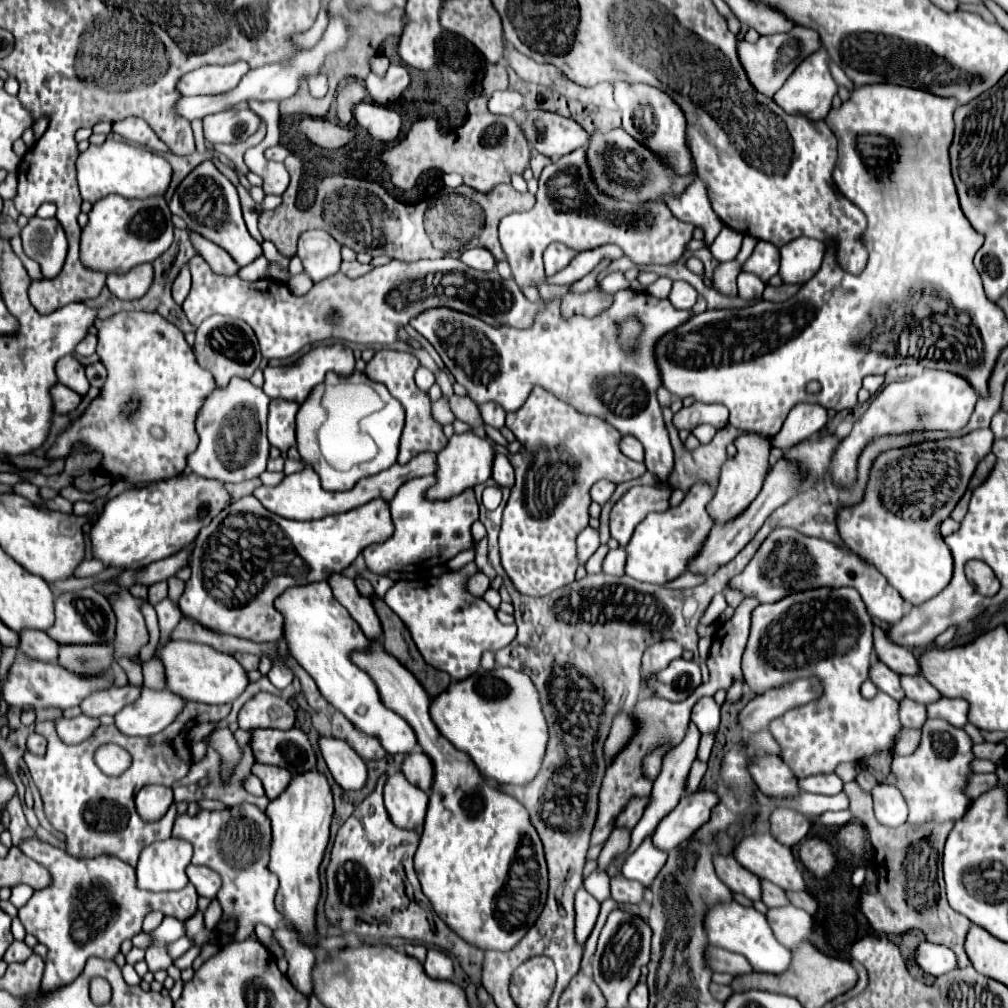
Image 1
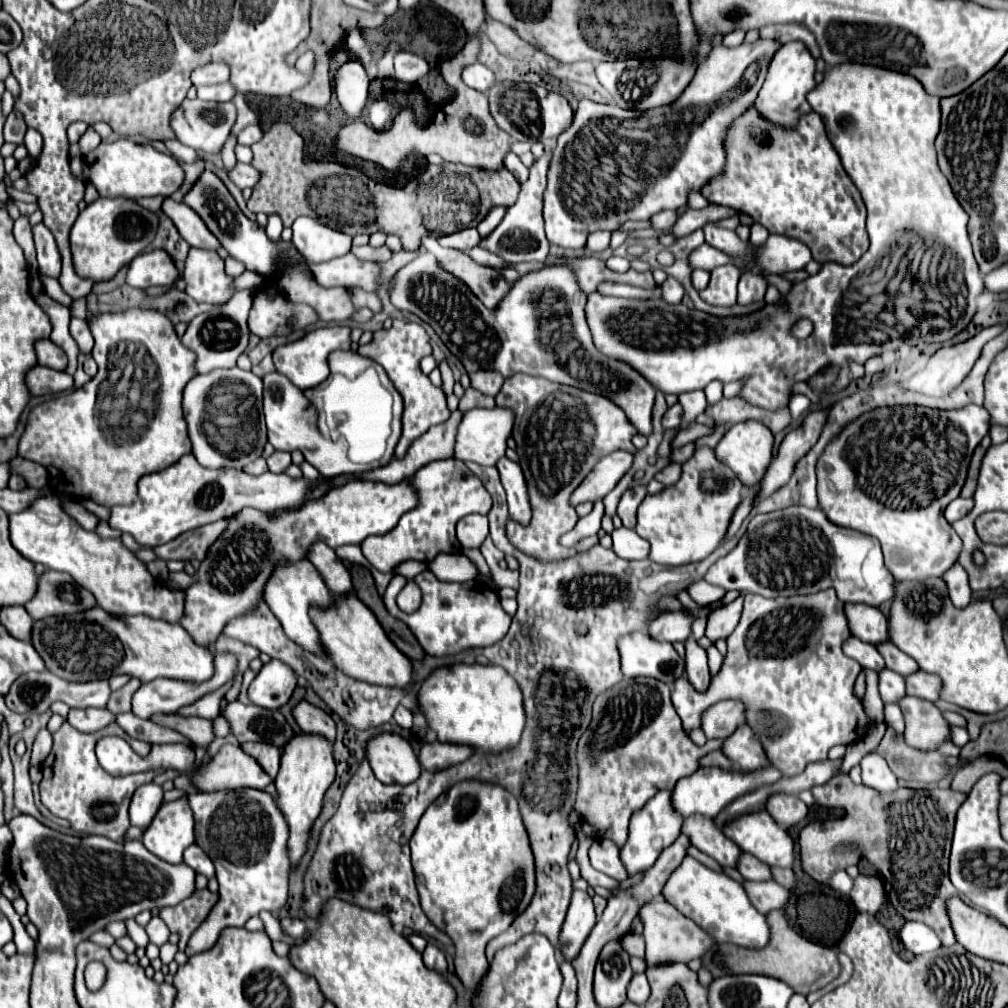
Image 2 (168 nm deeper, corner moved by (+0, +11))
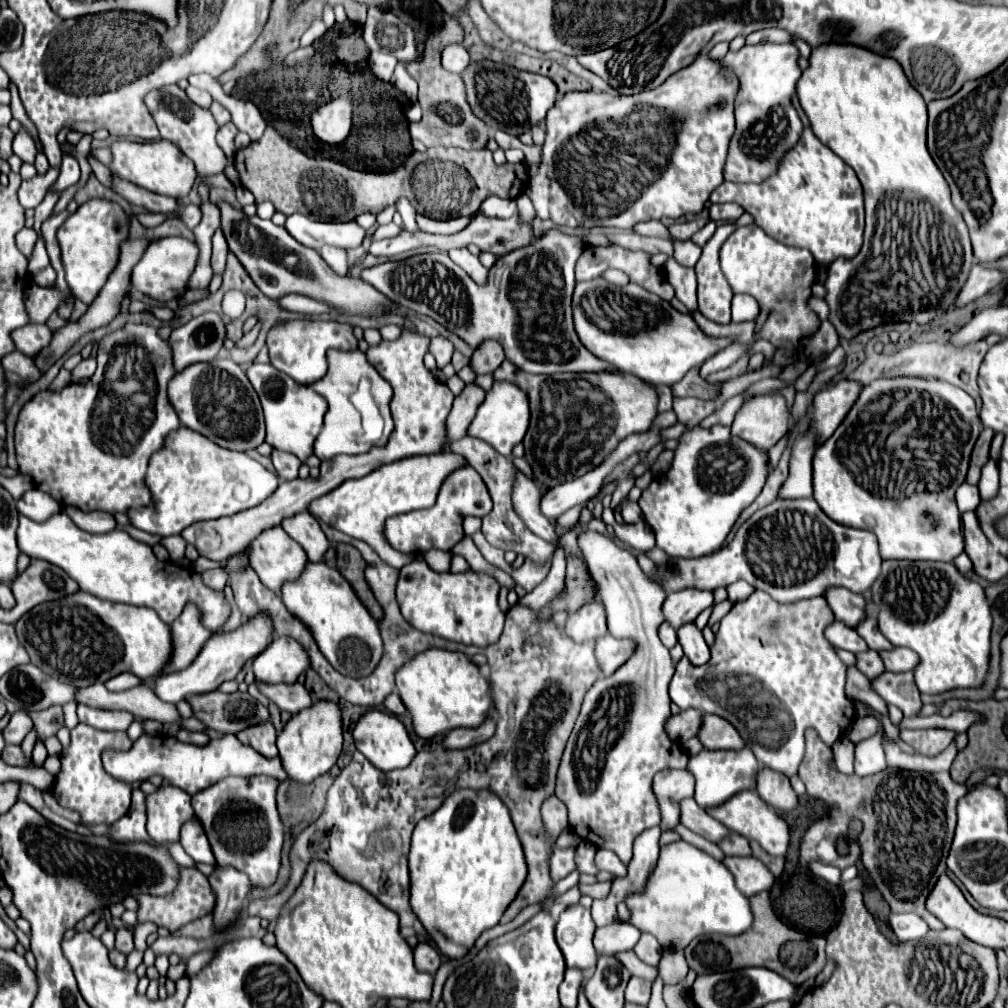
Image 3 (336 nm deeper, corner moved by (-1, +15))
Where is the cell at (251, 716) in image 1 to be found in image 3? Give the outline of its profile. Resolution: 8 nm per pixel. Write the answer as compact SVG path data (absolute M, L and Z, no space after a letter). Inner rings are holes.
M280 636L256 656L254 676L266 684L292 684L308 666L308 652L304 652L290 636Z

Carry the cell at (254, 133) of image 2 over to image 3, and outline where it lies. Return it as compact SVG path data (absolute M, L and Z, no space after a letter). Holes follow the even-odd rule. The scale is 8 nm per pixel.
M228 122L228 124L224 124L224 126L220 126L218 128L218 134L216 134L216 138L218 138L218 144L220 144L220 148L226 152L226 154L234 154L236 152L236 148L234 148L234 136L236 136L236 126L232 124L232 122Z

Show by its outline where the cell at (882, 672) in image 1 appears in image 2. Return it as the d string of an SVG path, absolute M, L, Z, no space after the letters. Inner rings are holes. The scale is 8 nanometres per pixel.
M851 636L851 640L845 642L843 650L847 656L855 658L863 668L869 668L875 672L881 672L885 668L885 660L883 660L883 656L879 656L879 650L867 642L861 642L855 636Z

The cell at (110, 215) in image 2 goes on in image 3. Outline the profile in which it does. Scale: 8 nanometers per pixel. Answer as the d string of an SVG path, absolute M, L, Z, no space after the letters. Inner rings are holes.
M90 200L82 204L68 220L58 228L56 238L60 244L60 258L64 264L66 284L76 300L90 304L100 288L106 284L108 274L114 270L118 260L118 246L128 238L128 216L118 204L108 200Z

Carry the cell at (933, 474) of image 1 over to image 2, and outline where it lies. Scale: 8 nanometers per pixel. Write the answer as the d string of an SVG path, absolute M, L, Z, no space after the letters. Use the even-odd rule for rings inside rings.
M969 404L961 410L931 410L931 408L921 408L921 406L899 406L899 408L879 408L879 410L873 410L865 416L861 416L859 420L855 420L853 424L849 424L823 452L823 456L819 458L817 462L817 494L819 494L819 506L821 510L827 514L827 518L833 522L833 524L839 524L839 526L845 526L845 528L851 528L851 530L857 530L861 534L867 534L867 536L873 536L881 542L881 548L883 548L883 556L885 556L885 566L889 568L889 572L893 574L895 580L899 582L905 582L905 580L927 580L931 576L939 578L943 576L955 562L957 562L957 556L961 552L961 538L953 532L953 528L949 526L949 522L945 520L943 516L943 510L945 506L955 500L965 484L965 476L967 476L967 468L969 468L969 460L971 460L971 454L975 450L975 446L983 440L985 434L989 434L989 428L991 428L991 416L985 408L981 406L975 406L975 404Z

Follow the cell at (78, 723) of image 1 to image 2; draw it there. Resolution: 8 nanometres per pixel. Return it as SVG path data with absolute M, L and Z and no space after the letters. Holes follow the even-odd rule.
M83 708L83 710L69 710L67 722L77 728L79 732L95 732L105 728L107 724L115 722L115 714L107 708Z

